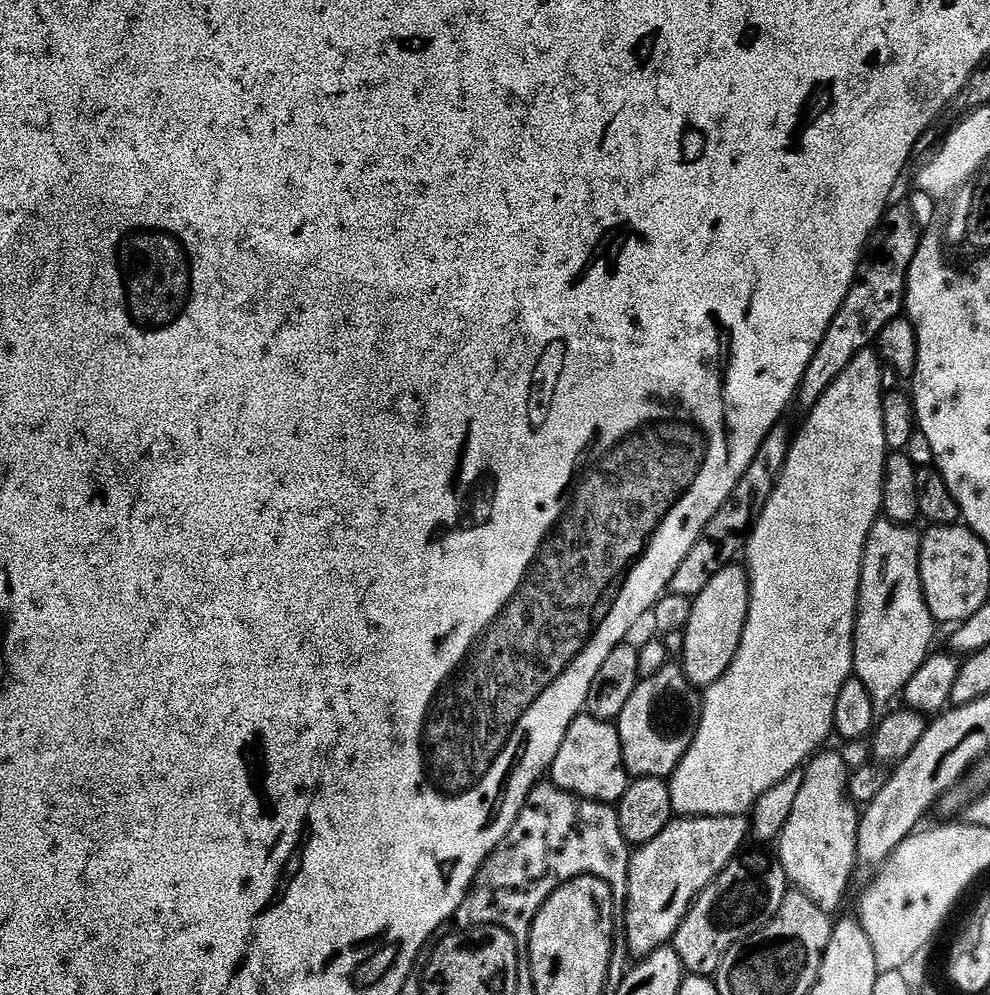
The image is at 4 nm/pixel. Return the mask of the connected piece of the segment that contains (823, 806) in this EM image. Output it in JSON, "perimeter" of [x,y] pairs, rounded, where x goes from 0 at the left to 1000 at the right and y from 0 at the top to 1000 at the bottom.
{"perimeter":[[[825,755],[811,773],[809,793],[806,794],[798,820],[786,839],[786,867],[792,872],[792,879],[796,881],[797,889],[802,890],[803,895],[814,898],[814,903],[818,903],[818,907],[822,907],[822,911],[826,911],[831,917],[843,919],[853,905],[853,895],[857,892],[861,874],[867,870],[865,842],[869,821],[866,809],[857,799],[859,772],[853,769],[853,764],[846,757],[832,755]]]}

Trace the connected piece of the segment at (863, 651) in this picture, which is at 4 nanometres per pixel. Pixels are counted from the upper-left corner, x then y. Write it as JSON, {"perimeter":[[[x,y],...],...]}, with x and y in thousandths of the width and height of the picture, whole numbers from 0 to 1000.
{"perimeter":[[[887,521],[873,546],[861,669],[864,682],[875,689],[881,707],[886,710],[897,708],[912,696],[919,681],[939,658],[947,632],[929,588],[929,539],[921,533],[902,523]]]}

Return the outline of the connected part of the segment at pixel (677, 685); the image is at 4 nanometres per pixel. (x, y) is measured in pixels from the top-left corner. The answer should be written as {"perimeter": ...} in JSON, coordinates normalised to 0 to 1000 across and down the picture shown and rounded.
{"perimeter":[[[683,665],[672,667],[661,678],[652,679],[643,686],[628,718],[621,725],[628,746],[630,773],[635,781],[678,781],[685,766],[689,766],[693,754],[699,749],[701,712],[695,709],[699,698],[701,692],[692,681],[690,671]]]}

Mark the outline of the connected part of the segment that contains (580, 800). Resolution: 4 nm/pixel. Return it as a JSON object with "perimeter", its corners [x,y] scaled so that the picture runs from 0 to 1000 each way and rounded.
{"perimeter":[[[546,786],[531,802],[511,842],[507,842],[501,853],[490,862],[472,902],[461,916],[460,932],[474,935],[479,932],[503,931],[513,936],[520,945],[528,946],[539,931],[539,923],[543,923],[543,915],[548,909],[556,907],[556,898],[568,894],[571,885],[580,881],[593,879],[604,882],[612,886],[612,890],[616,890],[621,904],[633,904],[635,863],[636,849],[628,838],[619,809],[608,808],[604,804],[592,804],[588,800],[568,794],[563,788]]]}

